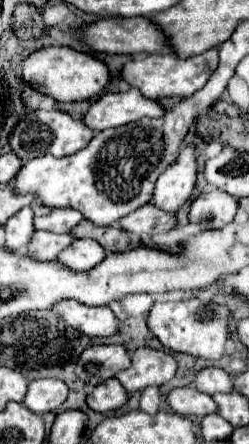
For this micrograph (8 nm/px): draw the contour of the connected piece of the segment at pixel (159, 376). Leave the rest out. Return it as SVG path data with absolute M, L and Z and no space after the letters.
M139 347L131 357L133 357L133 365L117 375L117 379L129 393L143 391L145 387L151 387L151 385L161 387L163 383L175 377L177 363L173 355L165 351Z

